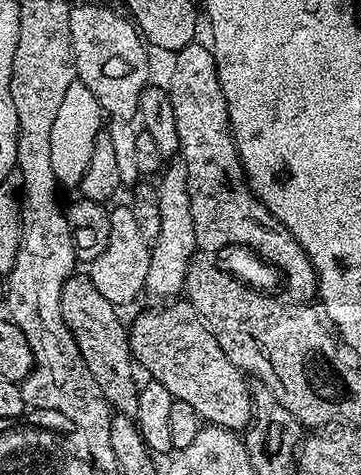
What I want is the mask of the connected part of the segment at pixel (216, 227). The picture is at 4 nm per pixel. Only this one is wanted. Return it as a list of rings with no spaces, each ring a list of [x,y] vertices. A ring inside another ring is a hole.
[[[195,41],[176,52],[173,56],[174,68],[170,71],[170,83],[168,82],[172,108],[176,115],[180,158],[188,169],[188,193],[192,197],[192,222],[196,225],[198,251],[214,253],[210,251],[222,251],[225,247],[251,247],[260,258],[267,259],[276,270],[282,271],[282,279],[286,282],[285,298],[289,302],[313,304],[318,294],[318,274],[314,272],[310,255],[304,253],[300,241],[296,241],[296,237],[288,233],[286,226],[274,218],[274,214],[250,190],[246,170],[242,168],[242,158],[234,144],[234,134],[230,131],[228,105],[220,89],[214,52],[203,43]]]

